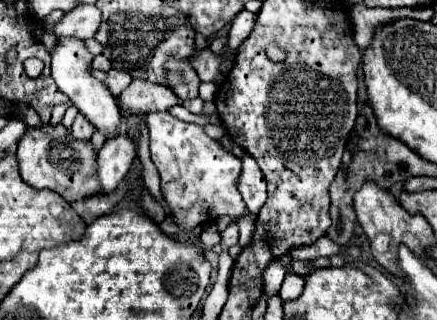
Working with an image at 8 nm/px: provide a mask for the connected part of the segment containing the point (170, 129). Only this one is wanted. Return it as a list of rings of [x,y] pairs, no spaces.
[[[150,112],[150,154],[162,178],[162,196],[176,224],[190,232],[196,226],[210,224],[220,216],[238,218],[246,212],[246,204],[238,192],[240,158],[226,152],[212,140],[202,126],[174,118],[170,112]]]

